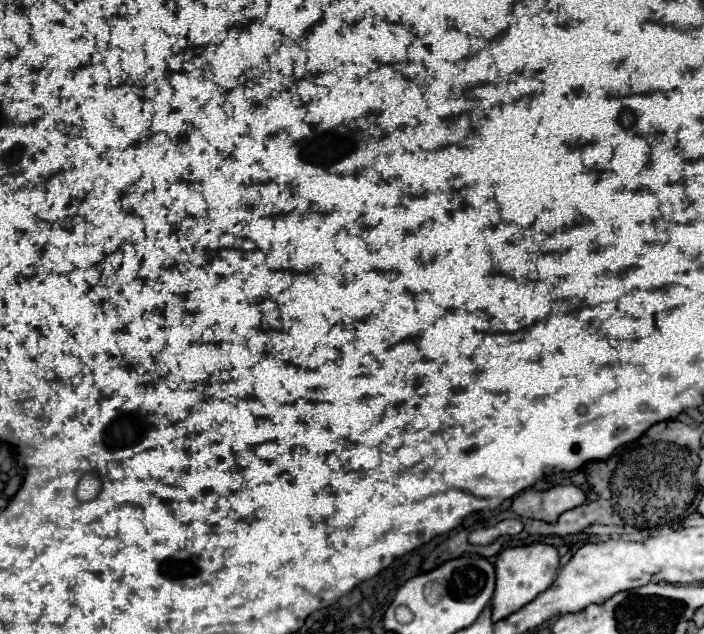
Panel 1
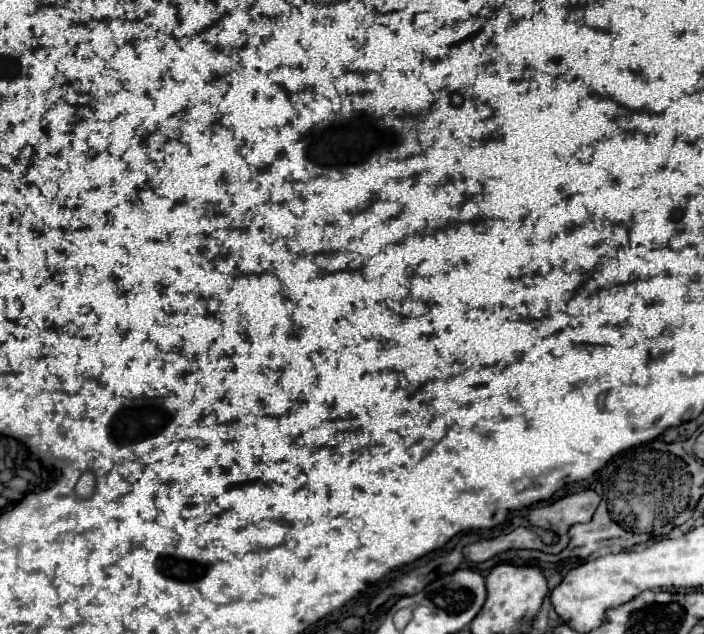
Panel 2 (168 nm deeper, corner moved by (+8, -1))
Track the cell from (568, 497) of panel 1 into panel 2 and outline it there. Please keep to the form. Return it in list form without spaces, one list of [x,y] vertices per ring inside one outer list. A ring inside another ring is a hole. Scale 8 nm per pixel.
[[[587,489],[567,495],[551,505],[537,505],[529,511],[529,521],[535,527],[557,533],[559,537],[569,537],[569,527],[575,523],[589,523],[601,497]]]

